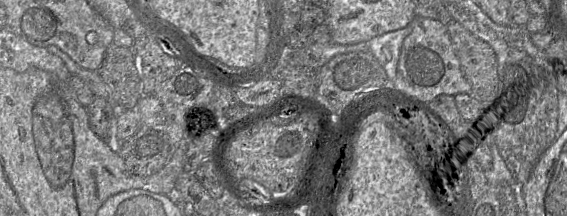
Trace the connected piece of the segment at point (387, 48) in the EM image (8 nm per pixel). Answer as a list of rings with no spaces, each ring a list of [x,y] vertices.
[[[411,23],[404,28],[376,36],[366,42],[367,50],[382,66],[391,84],[396,77],[403,41],[410,32]]]

